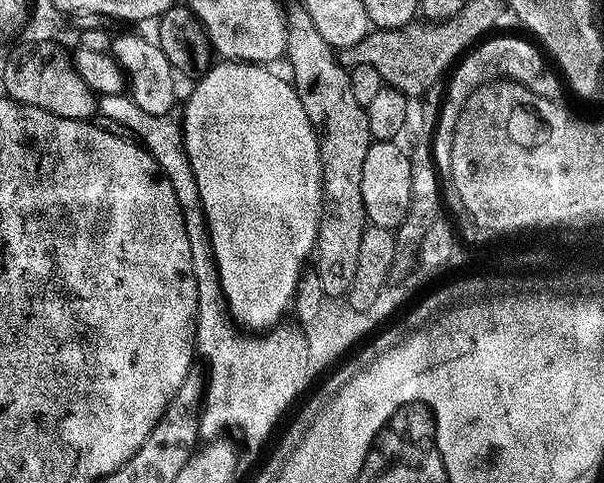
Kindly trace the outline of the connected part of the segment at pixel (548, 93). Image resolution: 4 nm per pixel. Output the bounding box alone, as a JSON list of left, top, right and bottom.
[432,35,563,178]

